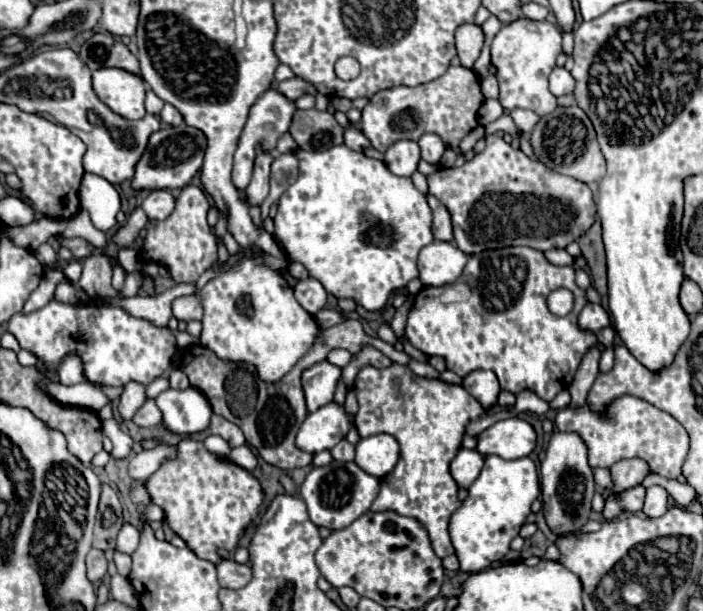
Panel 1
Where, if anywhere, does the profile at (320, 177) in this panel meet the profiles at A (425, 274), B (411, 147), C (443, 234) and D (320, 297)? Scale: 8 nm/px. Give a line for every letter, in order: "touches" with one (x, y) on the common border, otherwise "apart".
A: touches (418, 255)
B: touches (392, 171)
C: touches (432, 216)
D: touches (320, 283)

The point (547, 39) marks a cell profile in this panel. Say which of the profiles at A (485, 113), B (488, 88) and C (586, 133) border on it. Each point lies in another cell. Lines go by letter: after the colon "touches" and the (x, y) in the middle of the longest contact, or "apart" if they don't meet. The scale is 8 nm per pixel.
A: touches (501, 105)
B: touches (498, 85)
C: touches (549, 112)

